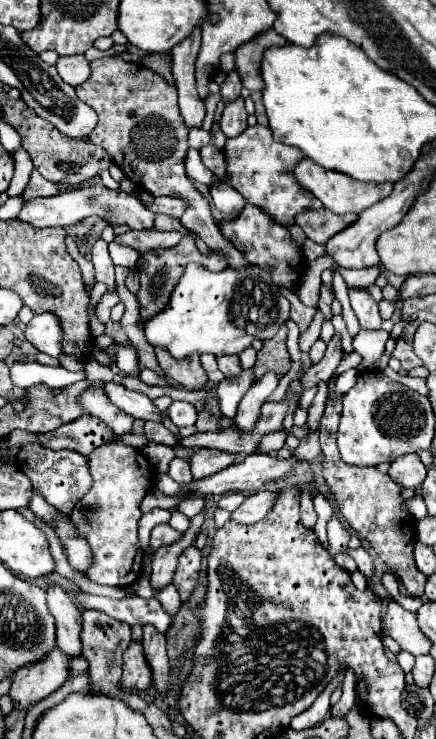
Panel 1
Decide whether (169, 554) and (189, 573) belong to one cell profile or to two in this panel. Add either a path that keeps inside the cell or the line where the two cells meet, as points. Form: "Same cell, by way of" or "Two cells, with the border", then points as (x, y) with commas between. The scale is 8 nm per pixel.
Two cells, with the border (173, 583), (173, 578), (181, 554), (183, 554), (183, 552), (187, 548), (190, 548), (193, 545)

